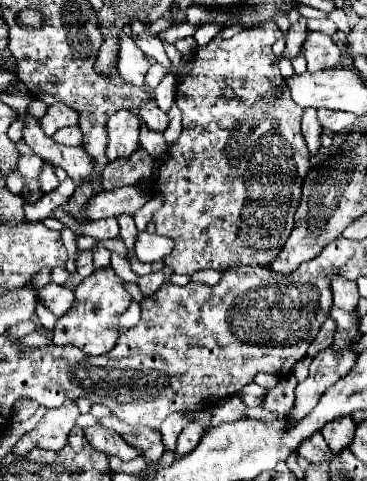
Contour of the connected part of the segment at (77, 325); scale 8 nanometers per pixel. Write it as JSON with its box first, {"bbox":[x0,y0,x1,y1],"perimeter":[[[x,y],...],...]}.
{"bbox":[55,267,131,355],"perimeter":[[[109,267],[95,271],[91,277],[83,279],[75,289],[75,303],[71,311],[61,317],[55,325],[55,343],[57,345],[75,345],[87,355],[101,355],[109,351],[119,337],[117,317],[131,305],[131,295],[125,289],[125,281]]]}

